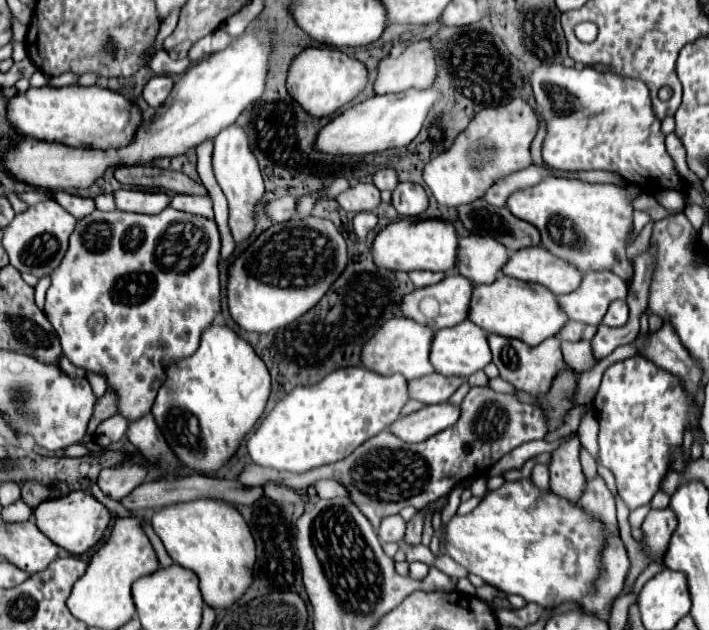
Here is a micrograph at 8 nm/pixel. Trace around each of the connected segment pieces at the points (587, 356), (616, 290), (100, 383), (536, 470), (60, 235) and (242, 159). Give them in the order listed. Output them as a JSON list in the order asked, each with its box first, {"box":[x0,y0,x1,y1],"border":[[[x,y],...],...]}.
[{"box":[562,340,596,374],"border":[[[586,340],[562,342],[562,354],[564,354],[566,366],[572,366],[576,374],[592,370],[596,366],[596,356],[592,354],[592,346]]]},{"box":[558,272,626,326],"border":[[[588,272],[582,284],[572,292],[558,296],[562,310],[570,320],[598,326],[614,300],[626,298],[626,282],[612,272]]]},{"box":[86,372,106,398],"border":[[[88,372],[88,374],[86,374],[86,380],[90,382],[90,386],[92,386],[92,390],[94,390],[94,394],[96,394],[98,398],[106,392],[106,382],[104,382],[104,376]]]},{"box":[532,464,548,488],"border":[[[536,464],[532,468],[532,482],[542,488],[548,486],[548,466],[546,464]]]},{"box":[2,200,78,278],"border":[[[56,200],[40,202],[36,206],[30,206],[26,212],[16,214],[14,220],[4,228],[2,238],[2,246],[10,256],[10,264],[20,272],[30,272],[38,278],[52,274],[68,250],[68,238],[76,222],[78,220],[72,218],[72,214],[68,214]]]},{"box":[212,124,264,246],"border":[[[232,124],[214,138],[212,162],[214,162],[216,180],[228,198],[228,228],[232,232],[236,246],[240,246],[242,242],[246,242],[252,236],[252,232],[256,228],[256,206],[264,198],[264,180],[262,180],[258,162],[250,150],[248,138],[240,126]]]}]

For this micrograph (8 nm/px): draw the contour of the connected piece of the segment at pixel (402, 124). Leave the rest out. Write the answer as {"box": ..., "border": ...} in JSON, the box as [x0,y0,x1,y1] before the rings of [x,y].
{"box":[314,88,440,156],"border":[[[434,88],[374,96],[362,104],[346,108],[336,118],[332,118],[316,136],[314,146],[316,150],[322,150],[322,154],[332,156],[364,156],[384,152],[388,148],[408,146],[418,136],[428,110],[438,98],[440,92]]]}

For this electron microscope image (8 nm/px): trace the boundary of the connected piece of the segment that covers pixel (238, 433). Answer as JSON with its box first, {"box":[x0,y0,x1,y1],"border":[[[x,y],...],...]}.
{"box":[152,324,270,472],"border":[[[212,324],[200,342],[200,348],[174,364],[168,366],[168,378],[162,388],[162,400],[156,400],[152,406],[152,416],[160,426],[168,446],[174,450],[180,462],[198,472],[214,472],[222,468],[240,448],[244,436],[254,428],[262,416],[268,396],[270,396],[270,372],[266,364],[256,356],[252,346],[244,342],[224,324]]]}

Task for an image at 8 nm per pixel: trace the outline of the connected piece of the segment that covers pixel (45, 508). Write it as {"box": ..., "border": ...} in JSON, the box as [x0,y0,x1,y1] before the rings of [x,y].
{"box":[34,492,110,554],"border":[[[72,492],[72,494],[66,494],[64,498],[54,498],[54,500],[42,502],[34,510],[34,520],[36,520],[36,526],[52,542],[56,542],[56,546],[64,548],[70,554],[84,554],[104,536],[104,530],[110,522],[110,512],[92,494]]]}

